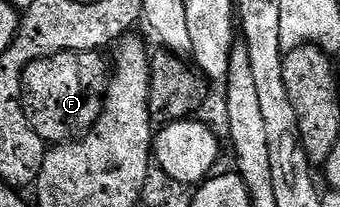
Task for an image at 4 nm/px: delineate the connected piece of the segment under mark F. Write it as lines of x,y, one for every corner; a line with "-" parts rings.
102,52
58,53
42,57
23,68
27,94
21,98
23,110
37,135
54,147
82,138
97,123
107,96
109,61

